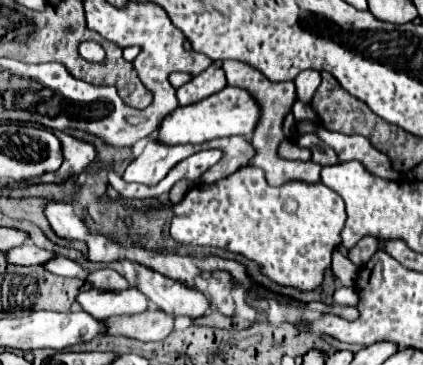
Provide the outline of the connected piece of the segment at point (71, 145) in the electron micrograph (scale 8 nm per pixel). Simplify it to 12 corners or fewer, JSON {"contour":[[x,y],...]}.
{"contour":[[56,132],[62,142],[62,166],[32,182],[62,182],[94,160],[92,144]]}

